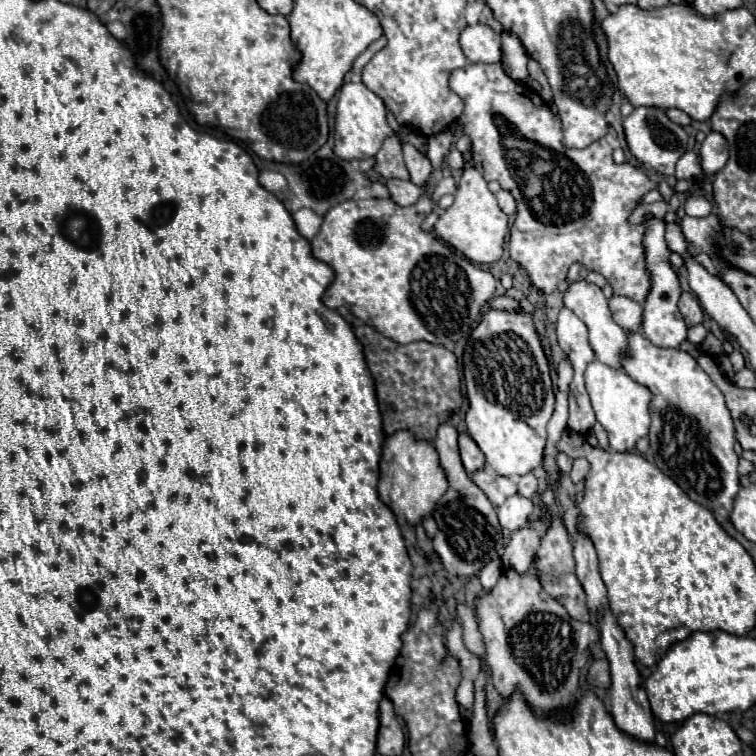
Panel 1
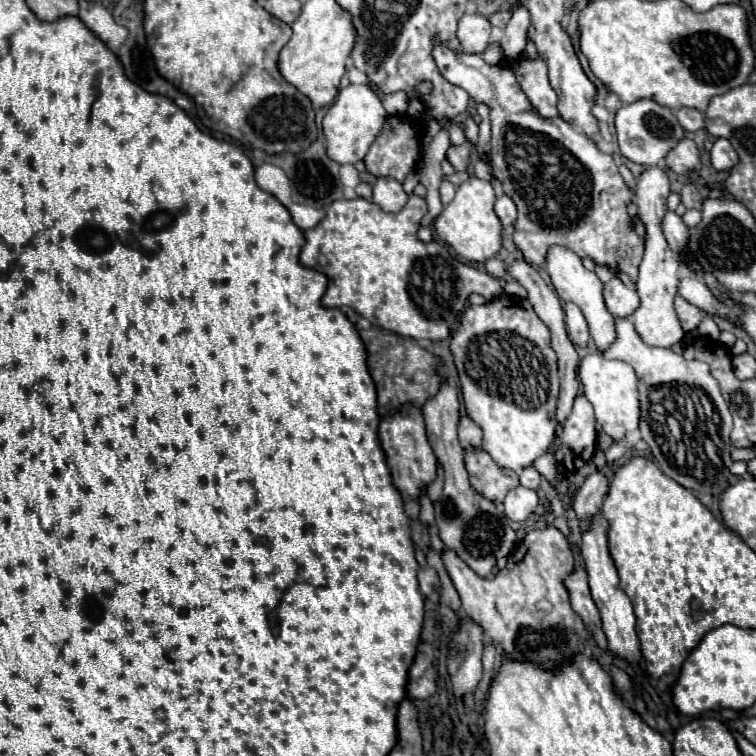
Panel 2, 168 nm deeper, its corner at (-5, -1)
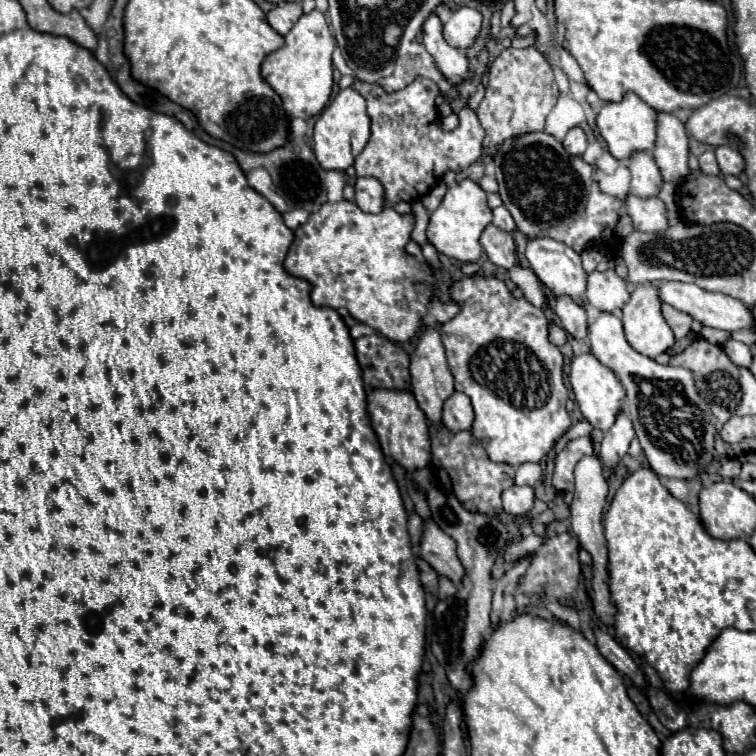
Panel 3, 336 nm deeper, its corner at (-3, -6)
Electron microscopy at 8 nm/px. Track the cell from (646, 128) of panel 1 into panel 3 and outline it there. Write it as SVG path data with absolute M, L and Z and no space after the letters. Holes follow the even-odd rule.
M628 94L622 102L606 104L596 120L596 126L602 138L608 142L608 150L618 160L628 160L634 152L652 152L656 144L658 130L658 114L646 102L642 102L636 94Z

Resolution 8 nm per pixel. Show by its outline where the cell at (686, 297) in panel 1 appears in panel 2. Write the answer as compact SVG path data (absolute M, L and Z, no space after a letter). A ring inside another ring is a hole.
M676 295L676 299L674 299L674 309L676 309L676 313L678 313L678 319L680 319L684 331L692 331L692 329L698 327L700 319L702 319L702 311L700 311L698 307L690 305L686 299L682 299L680 295Z

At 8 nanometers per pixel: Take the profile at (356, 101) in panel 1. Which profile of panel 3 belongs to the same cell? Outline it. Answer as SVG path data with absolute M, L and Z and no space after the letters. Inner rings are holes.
M344 88L326 106L314 126L314 154L324 170L346 170L354 164L356 156L370 140L370 116L366 112L366 100L354 88Z

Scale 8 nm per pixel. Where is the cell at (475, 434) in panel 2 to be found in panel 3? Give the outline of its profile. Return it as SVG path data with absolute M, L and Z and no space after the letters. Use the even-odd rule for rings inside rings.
M454 392L446 402L444 402L444 412L442 412L442 422L450 432L464 432L472 428L474 422L474 410L462 392Z

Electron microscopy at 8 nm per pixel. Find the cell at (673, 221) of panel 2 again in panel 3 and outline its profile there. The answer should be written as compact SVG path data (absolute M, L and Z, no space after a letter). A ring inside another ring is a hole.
M628 194L626 196L626 208L632 216L634 230L638 232L664 232L668 230L668 212L662 204L662 200L640 200L638 196Z

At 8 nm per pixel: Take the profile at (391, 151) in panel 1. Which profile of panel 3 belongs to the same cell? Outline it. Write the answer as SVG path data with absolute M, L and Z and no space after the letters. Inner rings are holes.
M416 78L412 84L408 84L406 88L398 90L398 92L392 92L392 94L386 94L378 84L364 84L360 80L354 82L354 88L366 98L368 114L372 118L372 136L370 136L366 148L362 150L362 154L356 158L354 168L356 168L358 178L374 176L384 184L388 204L396 204L400 200L412 202L412 200L422 198L426 192L430 192L438 184L438 180L446 172L452 170L452 172L458 174L458 172L466 170L470 164L478 162L478 158L482 156L484 128L478 124L476 114L468 106L464 106L458 113L458 128L452 130L452 132L442 132L440 116L438 116L436 104L434 104L434 100L440 92L438 92L438 86L432 80Z

